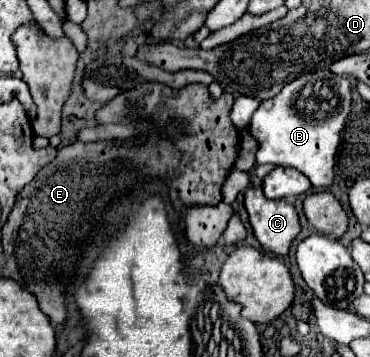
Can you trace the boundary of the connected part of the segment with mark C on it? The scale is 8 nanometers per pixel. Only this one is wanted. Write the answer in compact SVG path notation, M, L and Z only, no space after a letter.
M248 188L244 204L256 240L266 252L288 256L294 238L300 234L298 212L286 200L268 200L260 188Z

